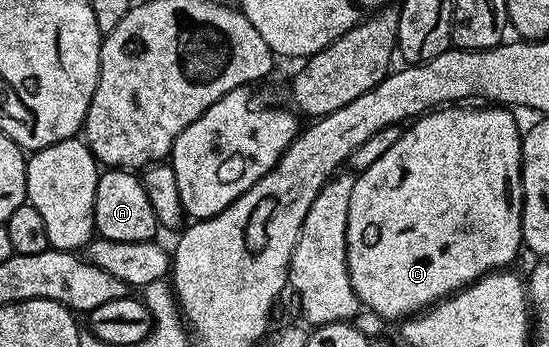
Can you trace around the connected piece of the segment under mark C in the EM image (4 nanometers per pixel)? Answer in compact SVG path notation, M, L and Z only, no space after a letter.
M445 105L440 109L434 109L410 122L405 130L402 130L399 141L395 141L395 145L391 145L391 149L387 149L387 153L383 153L383 157L379 157L379 161L375 161L375 165L371 165L367 170L360 172L356 176L357 180L351 183L351 209L347 213L347 269L351 277L351 285L355 289L355 293L360 297L362 304L366 308L369 307L377 315L382 315L385 319L404 320L406 317L412 317L428 308L430 305L442 300L447 295L461 290L462 287L469 283L475 282L476 279L482 279L484 275L488 275L491 271L500 271L510 266L509 262L517 255L517 250L522 250L523 240L521 238L521 141L523 138L522 128L517 128L517 119L512 110L506 109L501 105L477 105L481 107L469 107L473 105Z

